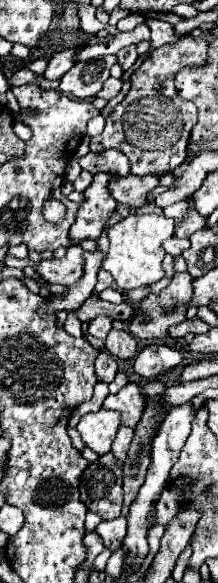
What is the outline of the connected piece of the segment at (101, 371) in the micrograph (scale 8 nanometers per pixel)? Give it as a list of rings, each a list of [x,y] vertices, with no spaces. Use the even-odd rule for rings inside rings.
[[[102,351],[98,355],[98,359],[96,359],[96,375],[98,375],[98,379],[104,381],[104,383],[110,383],[114,379],[116,371],[118,371],[116,361],[106,351]]]

